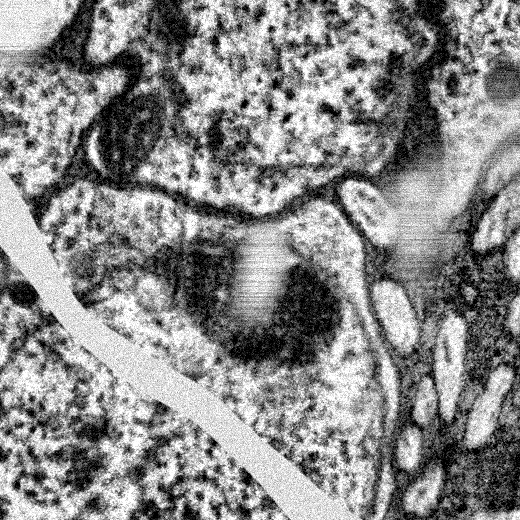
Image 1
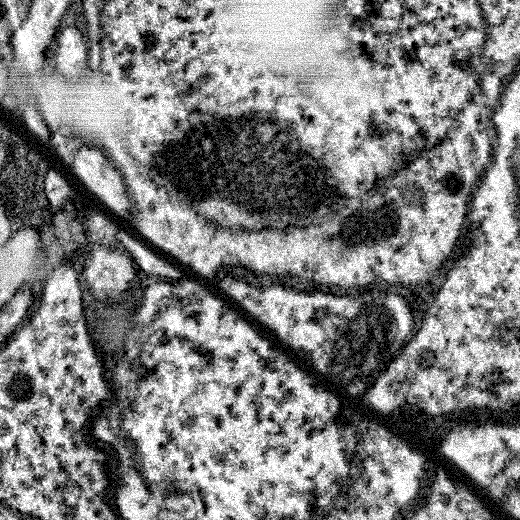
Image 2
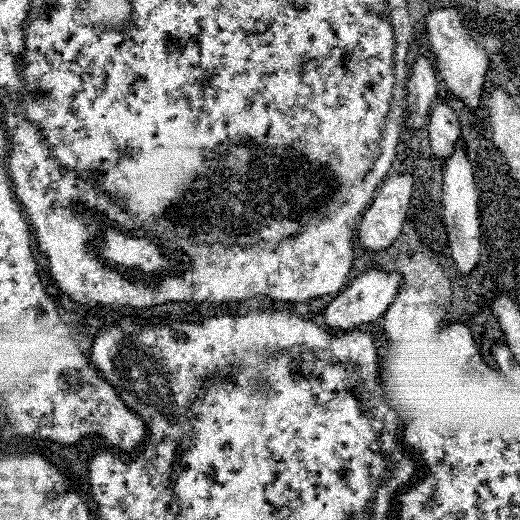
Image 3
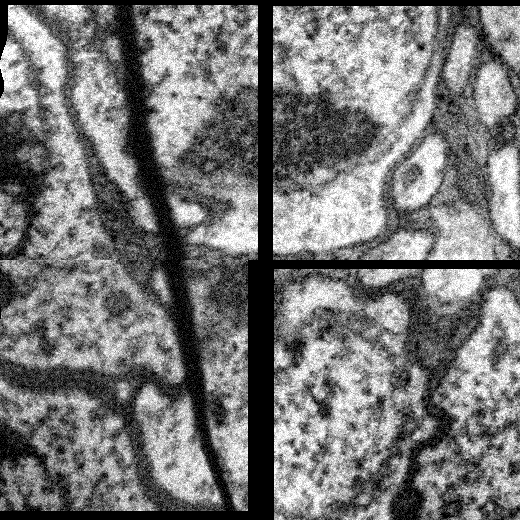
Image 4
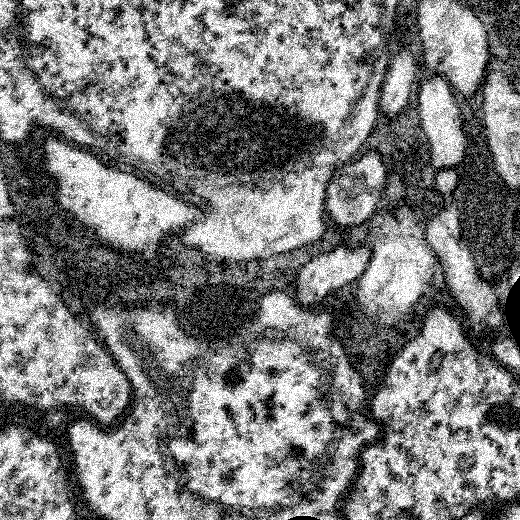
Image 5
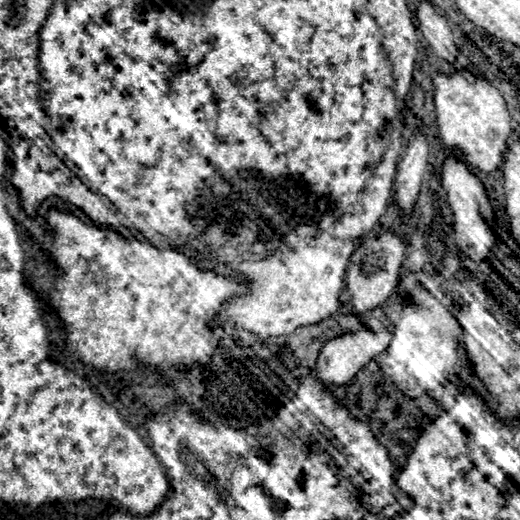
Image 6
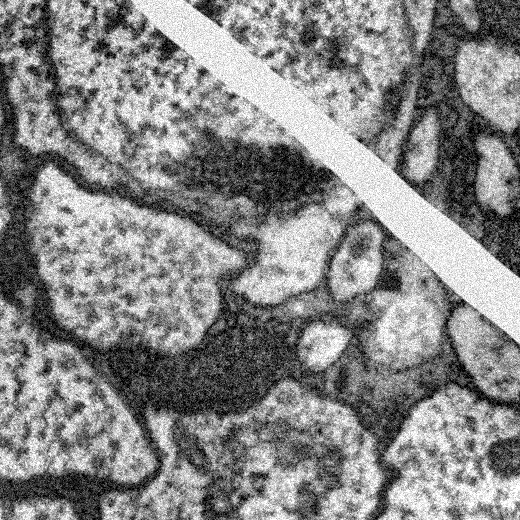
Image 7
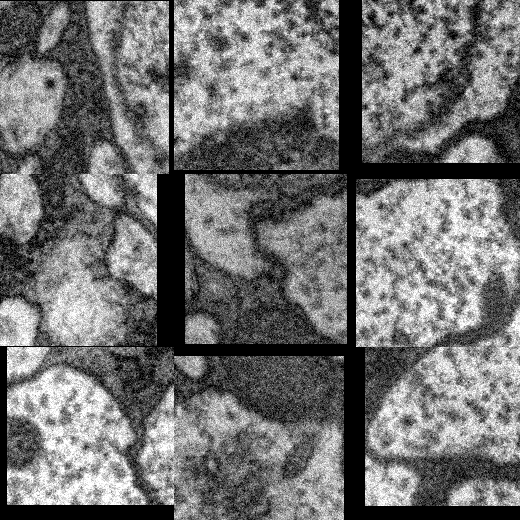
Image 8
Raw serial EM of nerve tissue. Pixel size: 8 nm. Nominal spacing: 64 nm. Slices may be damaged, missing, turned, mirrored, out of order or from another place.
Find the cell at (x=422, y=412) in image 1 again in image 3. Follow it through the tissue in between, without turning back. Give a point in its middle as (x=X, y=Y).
(x=445, y=129)

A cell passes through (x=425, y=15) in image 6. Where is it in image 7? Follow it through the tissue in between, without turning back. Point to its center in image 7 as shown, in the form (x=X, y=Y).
(x=461, y=0)

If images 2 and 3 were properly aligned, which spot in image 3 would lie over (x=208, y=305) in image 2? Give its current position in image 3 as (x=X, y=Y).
(x=314, y=353)

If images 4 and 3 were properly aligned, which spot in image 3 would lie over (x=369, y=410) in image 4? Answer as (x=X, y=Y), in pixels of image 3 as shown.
(x=339, y=455)

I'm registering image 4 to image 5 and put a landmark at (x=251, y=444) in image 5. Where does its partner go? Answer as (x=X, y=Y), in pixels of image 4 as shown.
(x=305, y=445)

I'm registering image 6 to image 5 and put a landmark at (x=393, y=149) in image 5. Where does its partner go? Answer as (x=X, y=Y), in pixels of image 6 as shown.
(x=414, y=218)

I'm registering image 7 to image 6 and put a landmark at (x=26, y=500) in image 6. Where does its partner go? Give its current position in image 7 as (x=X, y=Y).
(x=13, y=465)

